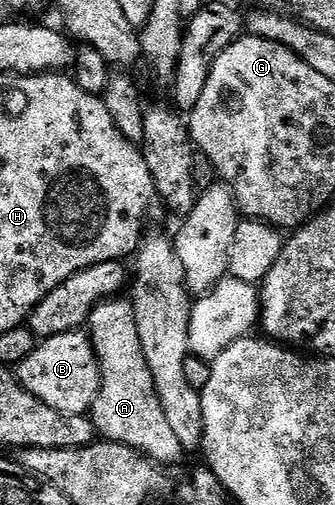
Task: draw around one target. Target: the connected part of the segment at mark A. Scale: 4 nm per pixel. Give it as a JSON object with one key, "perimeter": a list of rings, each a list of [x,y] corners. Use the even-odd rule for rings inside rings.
{"perimeter":[[[117,296],[99,302],[92,308],[86,330],[100,365],[100,387],[90,411],[97,435],[109,442],[126,444],[165,468],[171,467],[171,462],[185,457],[186,452],[174,437],[166,412],[162,412],[162,404],[154,388],[154,376],[150,376],[150,364],[146,364],[146,356],[142,352],[142,340],[138,340],[138,320],[131,301]]]}

